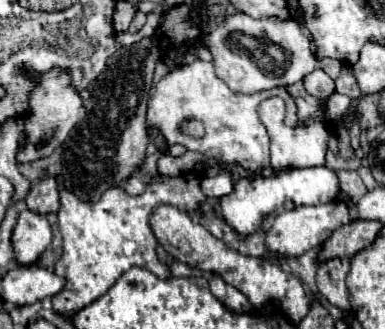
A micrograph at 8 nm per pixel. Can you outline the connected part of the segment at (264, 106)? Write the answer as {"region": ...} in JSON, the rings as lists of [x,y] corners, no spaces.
{"region":[[[271,97],[260,103],[258,107],[260,119],[268,133],[270,133],[270,155],[272,155],[272,171],[284,173],[288,169],[302,169],[302,167],[316,167],[316,165],[324,165],[326,161],[326,151],[328,151],[328,139],[332,137],[332,129],[330,125],[326,125],[326,119],[316,119],[310,117],[304,125],[296,125],[296,127],[287,127],[284,125],[285,103],[280,97]]]}

